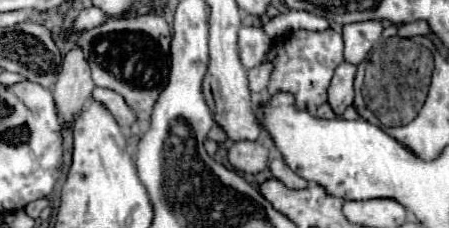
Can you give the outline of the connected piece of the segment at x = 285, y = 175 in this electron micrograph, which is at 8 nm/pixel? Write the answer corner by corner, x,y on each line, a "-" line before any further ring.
277,156
271,164
269,164
269,170
271,170
271,174
277,178
277,180
281,180
285,186
289,186
289,188
295,188
295,190
301,190
301,188
305,188
305,186
309,186
309,182
305,180
305,178
301,178
301,176
297,176
285,162
283,162
283,158
281,156

